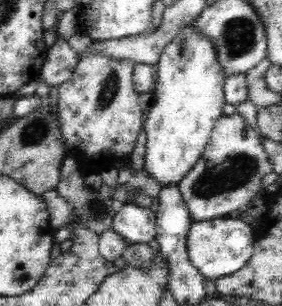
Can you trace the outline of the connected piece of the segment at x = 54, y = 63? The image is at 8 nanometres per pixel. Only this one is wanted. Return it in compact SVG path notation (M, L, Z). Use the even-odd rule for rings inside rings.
M57 38L46 52L46 59L40 70L40 78L47 86L56 86L71 78L79 54L71 48L71 42Z

